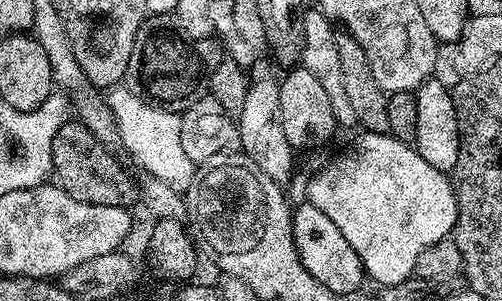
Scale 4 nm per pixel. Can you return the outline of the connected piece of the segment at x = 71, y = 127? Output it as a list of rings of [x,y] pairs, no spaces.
[[[80,121],[65,122],[59,133],[55,133],[55,141],[51,141],[52,178],[56,186],[71,193],[75,201],[132,208],[133,201],[135,203],[139,195],[138,184],[134,176],[125,172],[124,165],[105,146]]]

